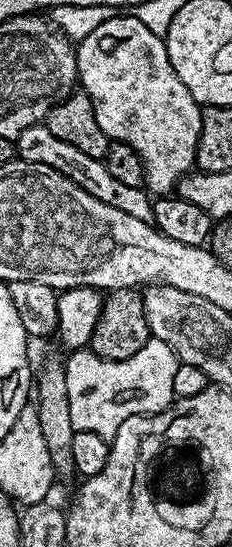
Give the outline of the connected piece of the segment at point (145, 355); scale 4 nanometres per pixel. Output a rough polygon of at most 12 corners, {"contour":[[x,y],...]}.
{"contour":[[151,337],[120,361],[64,360],[75,431],[110,441],[176,398],[180,360]]}

